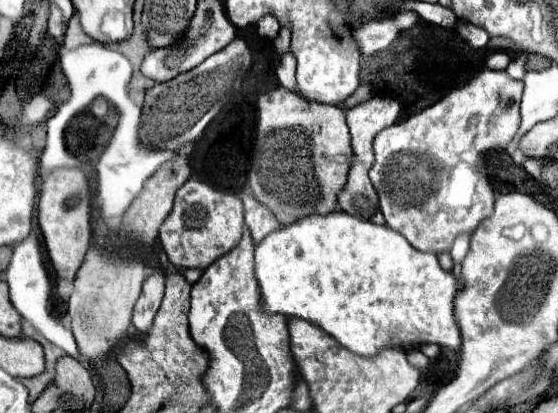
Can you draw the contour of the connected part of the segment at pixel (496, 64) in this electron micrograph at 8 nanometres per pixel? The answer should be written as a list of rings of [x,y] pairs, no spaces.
[[[494,52],[486,60],[486,68],[490,68],[490,70],[506,70],[508,62],[510,62],[510,56],[506,52]]]

